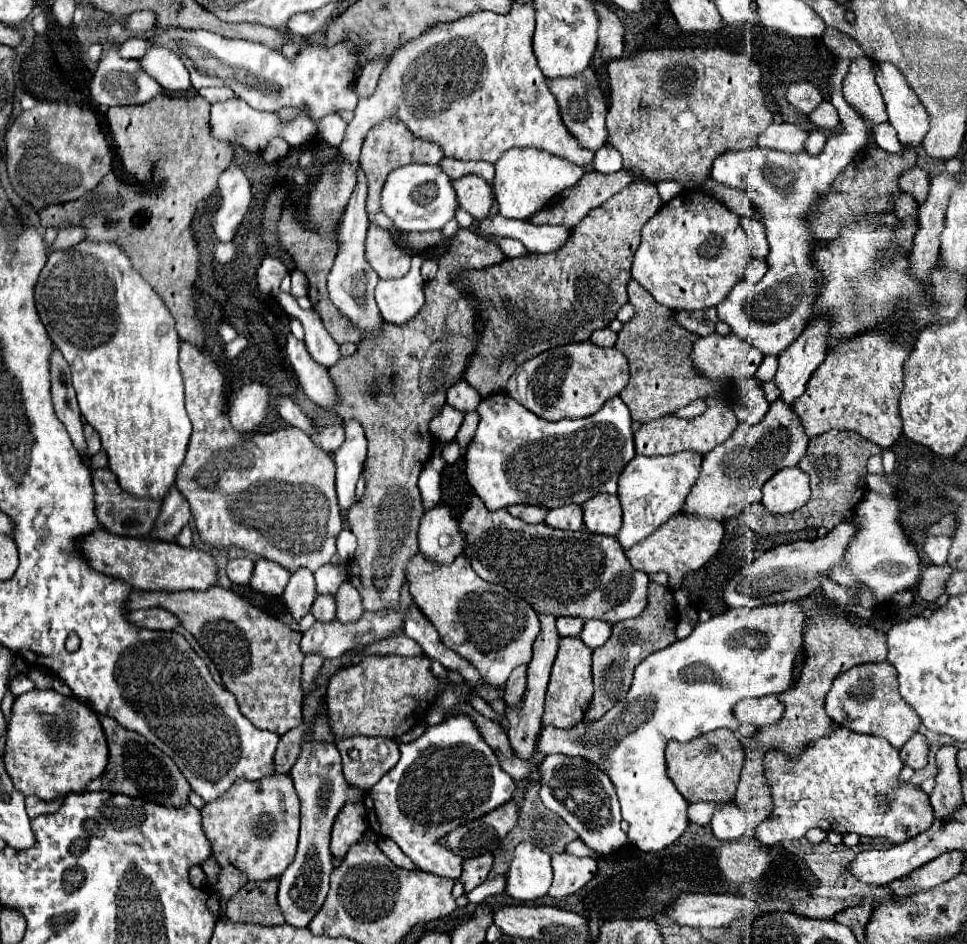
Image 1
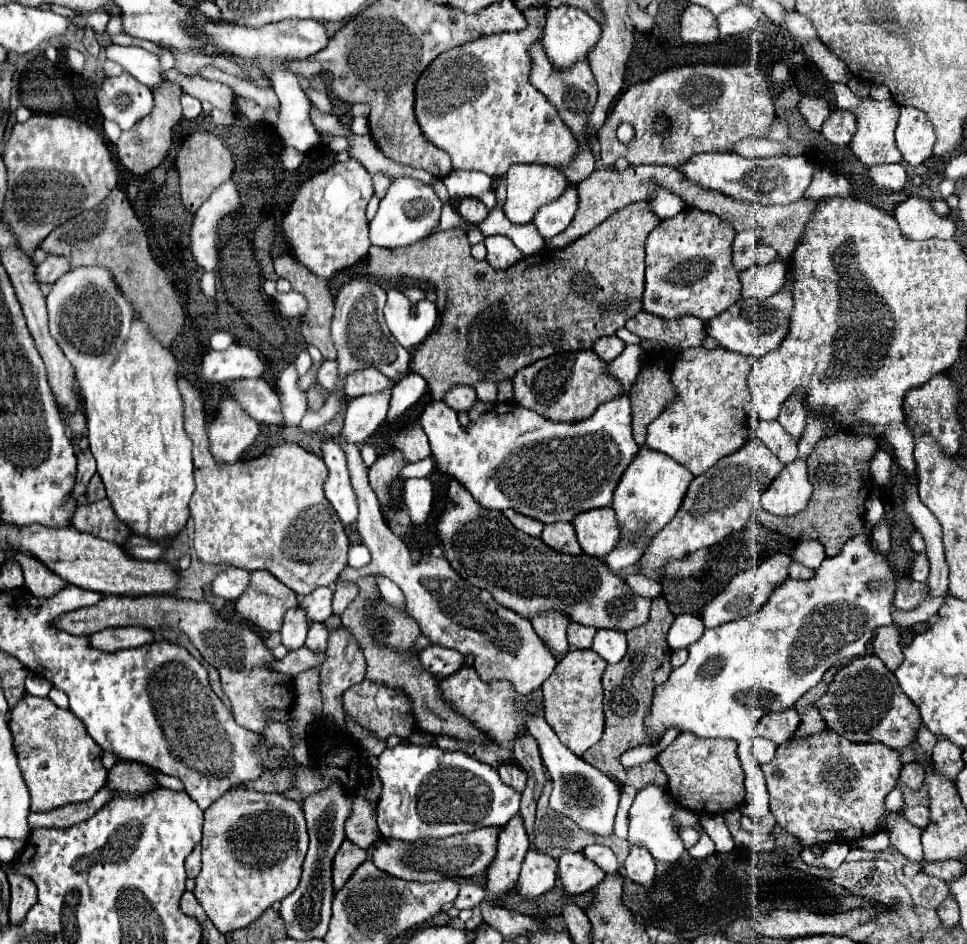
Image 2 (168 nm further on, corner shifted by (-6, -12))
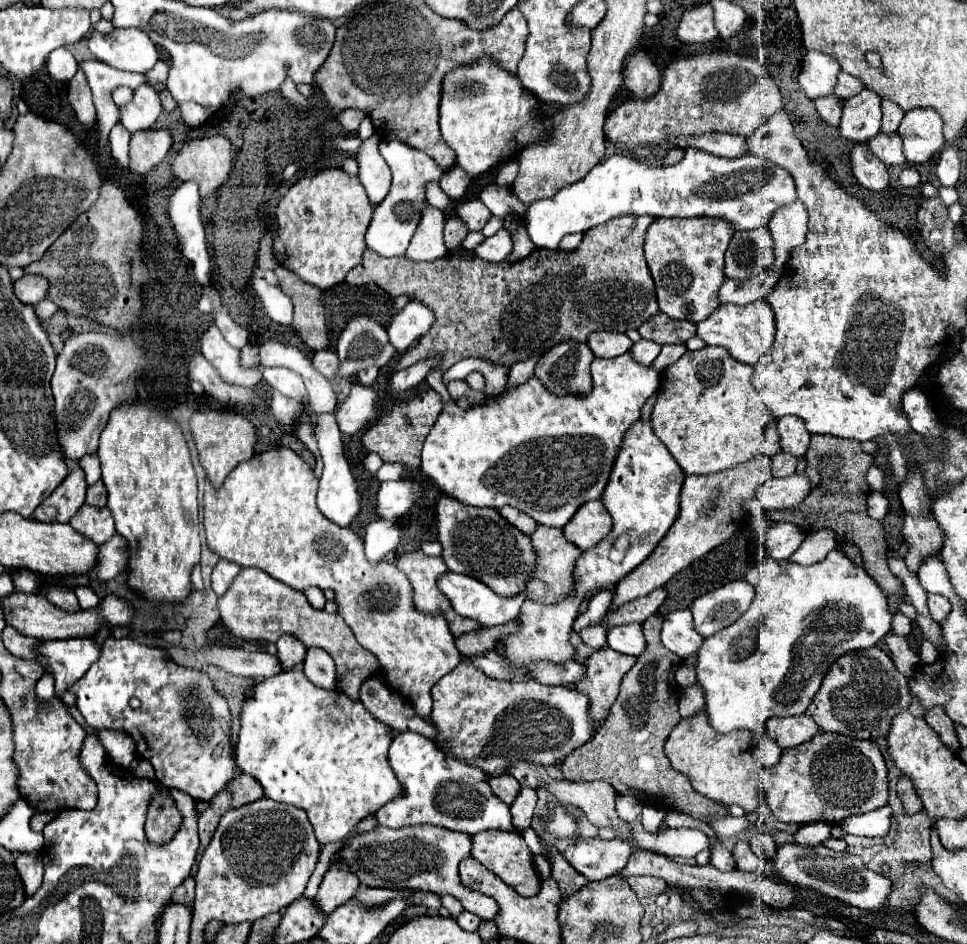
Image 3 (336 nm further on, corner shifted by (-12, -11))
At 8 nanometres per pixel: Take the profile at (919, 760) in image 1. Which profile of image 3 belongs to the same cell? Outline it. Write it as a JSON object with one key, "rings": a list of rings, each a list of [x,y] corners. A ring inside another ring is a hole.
{"rings":[[[901,776],[899,784],[897,784],[897,794],[899,794],[899,798],[901,798],[901,802],[909,814],[915,814],[923,808],[923,802],[921,802],[913,782],[907,776]]]}

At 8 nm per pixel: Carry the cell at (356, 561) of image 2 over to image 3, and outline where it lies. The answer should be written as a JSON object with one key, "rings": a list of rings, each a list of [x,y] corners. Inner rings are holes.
{"rings":[[[375,520],[367,526],[365,556],[369,562],[383,562],[399,546],[401,532],[393,522]]]}

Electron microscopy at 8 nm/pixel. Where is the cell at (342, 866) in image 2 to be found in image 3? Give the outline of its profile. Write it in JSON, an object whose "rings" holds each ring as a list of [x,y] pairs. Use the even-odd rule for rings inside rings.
{"rings":[[[333,866],[323,876],[315,902],[319,904],[319,908],[323,912],[329,914],[339,904],[347,902],[347,898],[353,898],[359,884],[361,884],[359,878],[355,878],[355,874],[351,874],[351,870],[343,870],[343,866]]]}

